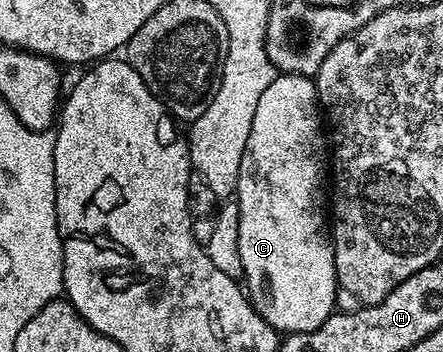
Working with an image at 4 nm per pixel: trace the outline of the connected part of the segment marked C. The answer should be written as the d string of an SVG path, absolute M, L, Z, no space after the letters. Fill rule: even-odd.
M276 73L273 84L265 88L257 103L257 112L253 112L253 128L245 144L245 156L241 156L235 194L239 203L237 248L245 290L255 311L284 335L313 332L321 328L336 309L335 247L328 231L327 234L323 231L323 225L329 222L325 202L323 206L323 165L329 162L329 146L323 143L323 126L314 77Z

